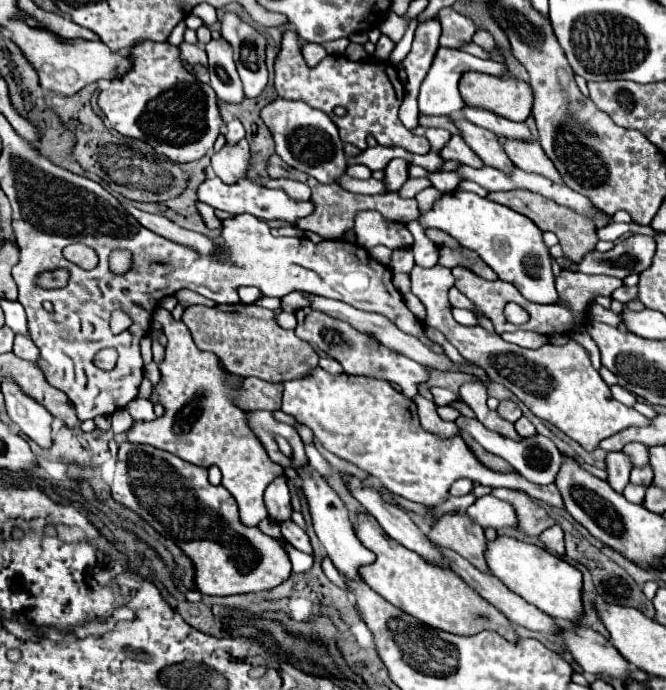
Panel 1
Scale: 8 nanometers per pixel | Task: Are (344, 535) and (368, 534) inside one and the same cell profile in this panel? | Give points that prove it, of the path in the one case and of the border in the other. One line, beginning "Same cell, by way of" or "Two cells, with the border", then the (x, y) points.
Two cells, with the border (352, 520), (357, 538), (365, 548), (374, 552), (376, 556), (373, 564), (359, 568), (359, 576), (362, 579)

